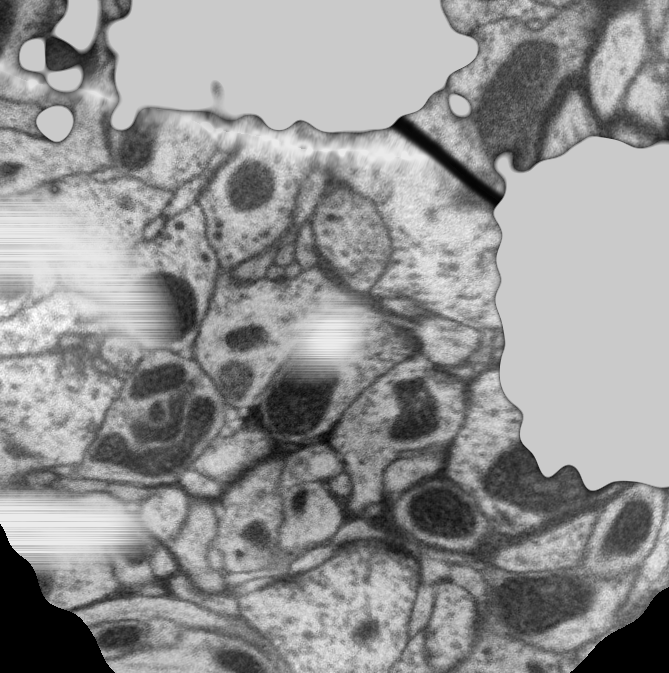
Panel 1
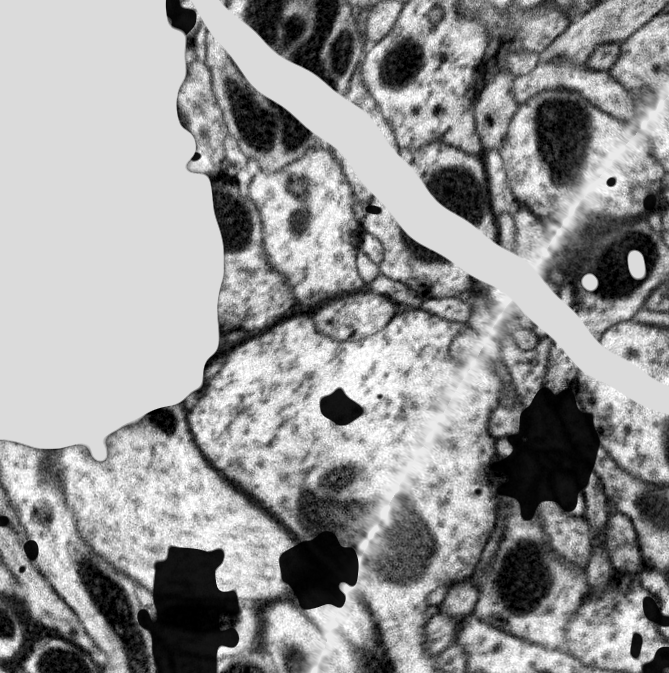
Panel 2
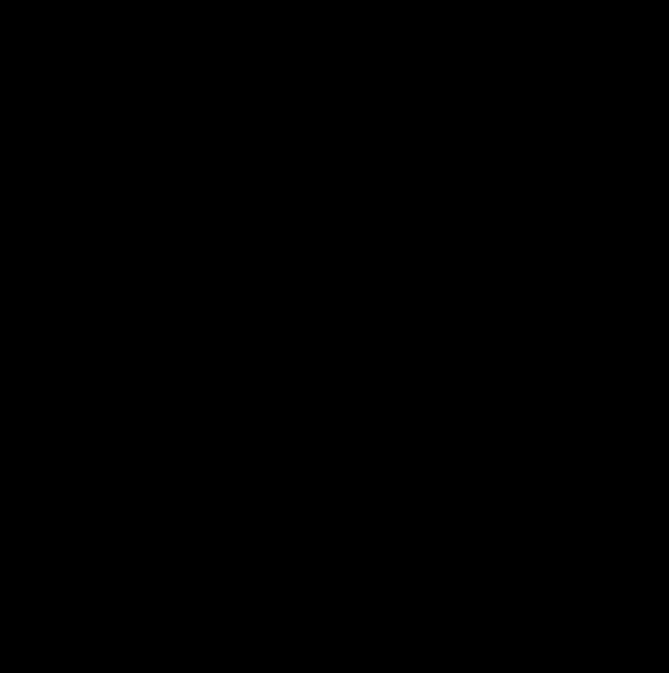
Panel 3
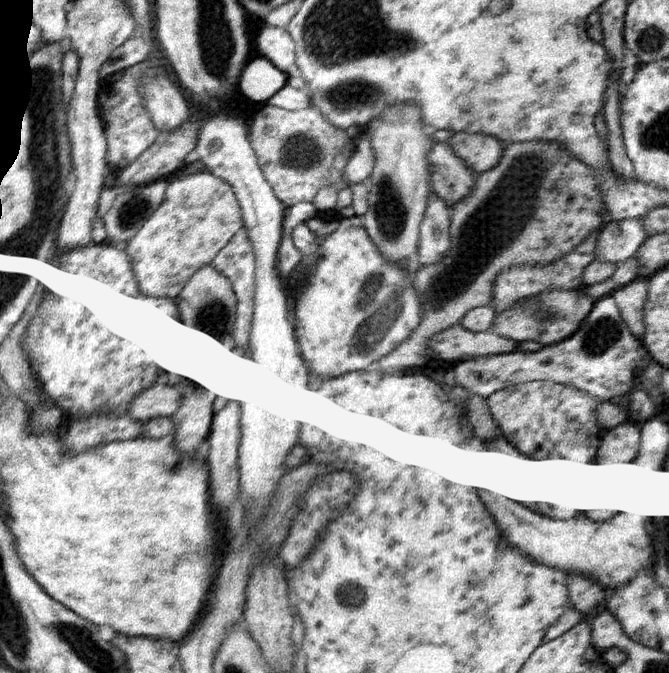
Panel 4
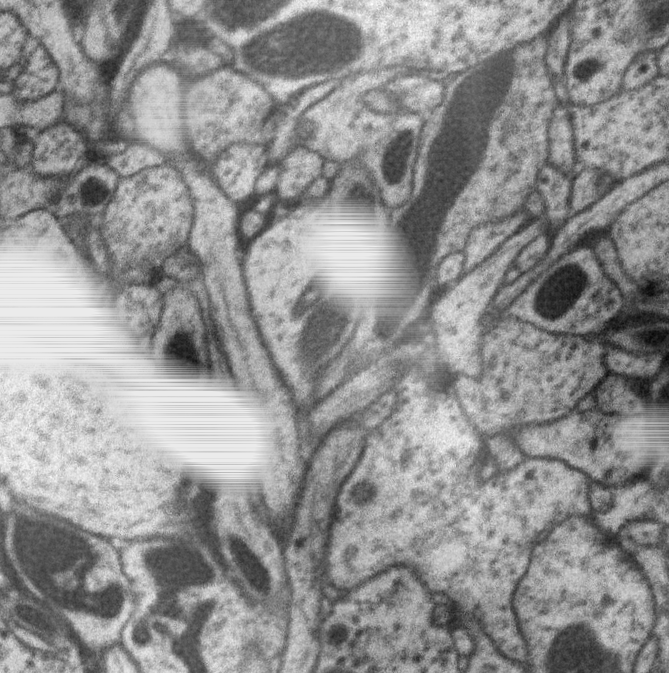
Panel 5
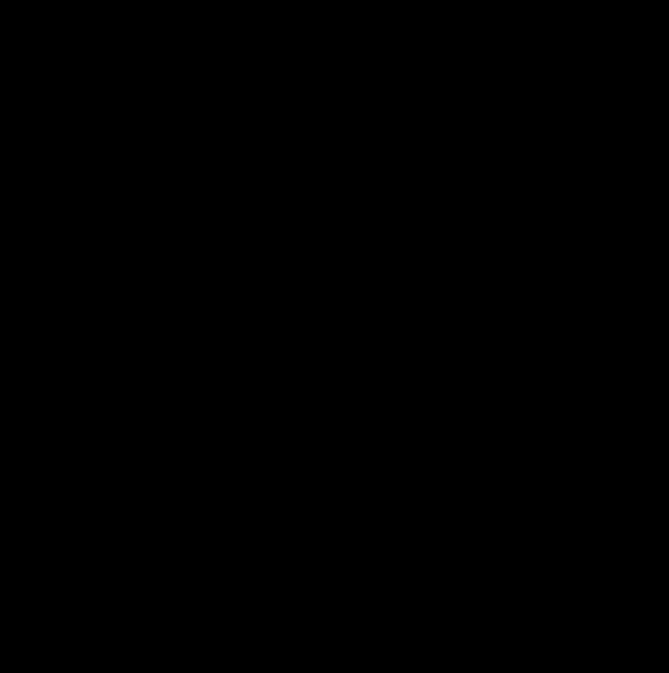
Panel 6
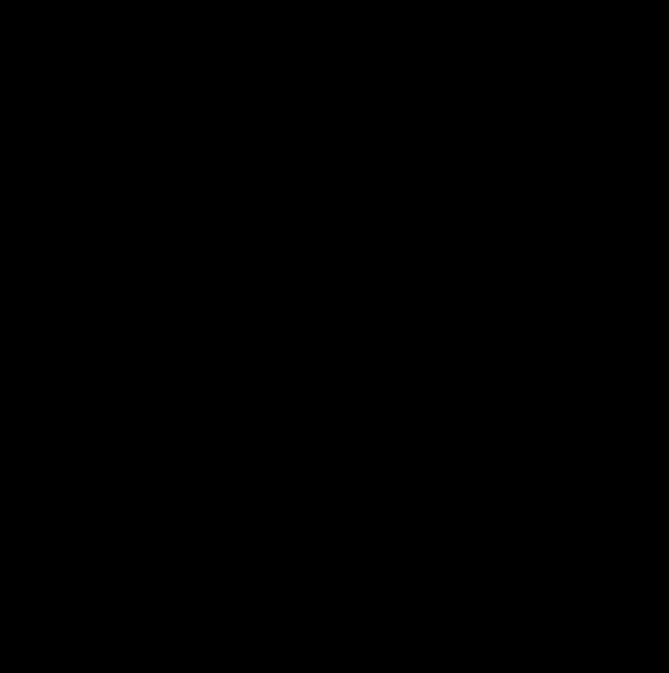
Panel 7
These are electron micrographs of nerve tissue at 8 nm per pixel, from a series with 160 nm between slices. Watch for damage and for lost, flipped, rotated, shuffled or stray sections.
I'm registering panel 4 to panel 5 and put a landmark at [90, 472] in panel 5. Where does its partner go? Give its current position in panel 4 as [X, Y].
[68, 546]

